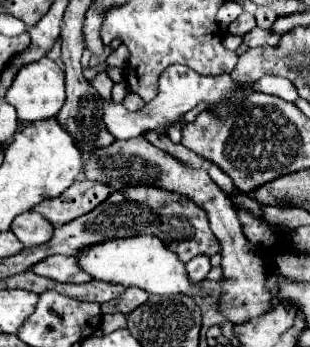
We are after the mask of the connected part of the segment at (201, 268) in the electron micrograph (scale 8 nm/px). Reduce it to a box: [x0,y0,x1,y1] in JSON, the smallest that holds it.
[187,256,211,282]

